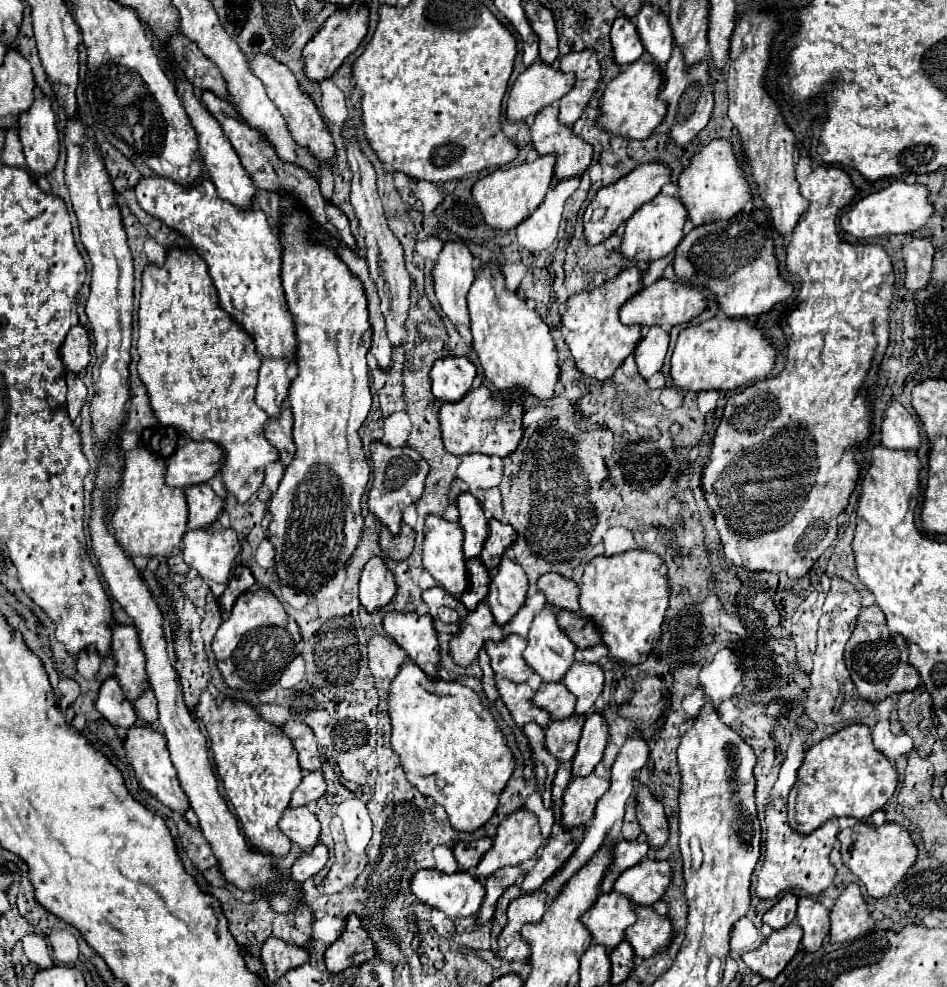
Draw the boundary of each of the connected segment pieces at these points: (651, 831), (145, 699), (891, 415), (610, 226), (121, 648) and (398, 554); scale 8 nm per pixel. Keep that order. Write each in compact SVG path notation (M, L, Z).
M636 784L636 814L642 832L648 836L650 846L664 846L668 838L668 820L662 802L658 802L646 784Z
M146 688L134 702L134 710L136 710L136 716L140 718L140 724L150 724L150 726L156 726L158 722L158 710L156 710L156 698L154 698L154 692L152 688Z
M896 400L888 402L880 426L882 446L892 450L916 450L920 446L920 430L910 412Z
M642 164L640 168L632 170L624 178L620 178L618 182L600 188L596 198L584 210L584 240L592 246L604 242L642 204L650 202L666 182L670 182L670 168L666 168L664 164Z
M112 624L112 650L110 654L114 656L116 660L116 678L124 690L124 696L132 702L140 692L142 688L148 686L148 676L146 676L146 660L144 660L144 652L140 650L140 644L138 644L138 632L134 626L124 626L124 624Z
M408 524L400 526L400 534L392 534L388 528L382 528L380 548L390 560L404 560L414 548L414 530Z

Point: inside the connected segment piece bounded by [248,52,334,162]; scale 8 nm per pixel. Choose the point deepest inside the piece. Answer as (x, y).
(307, 127)

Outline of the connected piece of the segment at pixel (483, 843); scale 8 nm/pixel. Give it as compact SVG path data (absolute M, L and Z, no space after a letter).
M490 838L454 844L452 852L454 852L454 858L458 862L458 870L472 870L480 862L480 856L490 848L490 844L492 844Z

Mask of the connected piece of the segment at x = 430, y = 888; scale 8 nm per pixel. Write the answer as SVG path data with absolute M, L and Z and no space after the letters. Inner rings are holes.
M420 870L410 880L412 894L426 906L442 910L448 918L462 918L462 916L476 916L482 898L484 898L484 884L470 876L470 872L454 872L444 874L440 870Z

